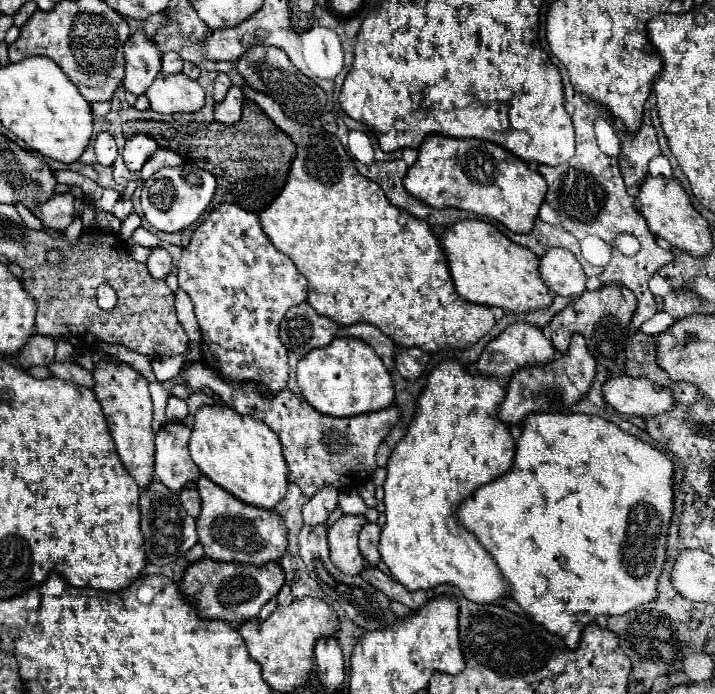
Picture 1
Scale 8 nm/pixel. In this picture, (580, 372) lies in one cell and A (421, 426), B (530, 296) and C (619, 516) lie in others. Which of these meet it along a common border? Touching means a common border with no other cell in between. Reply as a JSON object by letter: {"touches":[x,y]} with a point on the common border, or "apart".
{"A":{"touches":[500,403]},"B":"apart","C":{"touches":[544,412]}}

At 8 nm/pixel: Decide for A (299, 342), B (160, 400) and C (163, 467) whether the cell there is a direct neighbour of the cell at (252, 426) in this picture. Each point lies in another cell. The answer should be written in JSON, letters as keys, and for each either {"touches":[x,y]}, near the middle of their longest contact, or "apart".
{"A":"apart","B":"apart","C":{"touches":[190,454]}}

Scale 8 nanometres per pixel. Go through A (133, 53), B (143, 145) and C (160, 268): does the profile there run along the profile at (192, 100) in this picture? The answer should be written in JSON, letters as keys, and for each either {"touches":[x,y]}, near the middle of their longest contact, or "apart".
{"A":{"touches":[152,81]},"B":"apart","C":"apart"}

